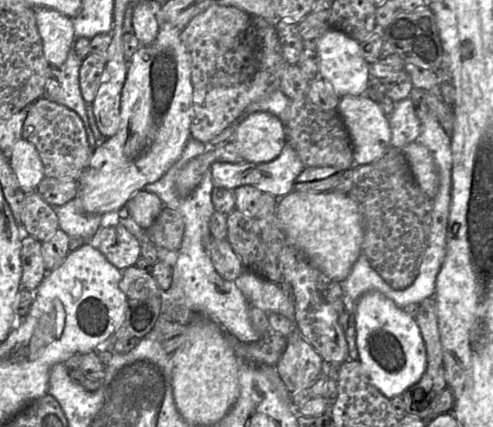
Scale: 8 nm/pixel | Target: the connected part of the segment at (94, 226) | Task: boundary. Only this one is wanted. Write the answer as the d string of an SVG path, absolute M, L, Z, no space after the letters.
M78 195L64 205L52 208L56 212L59 228L70 237L70 251L90 241L100 229L102 216L85 212Z

